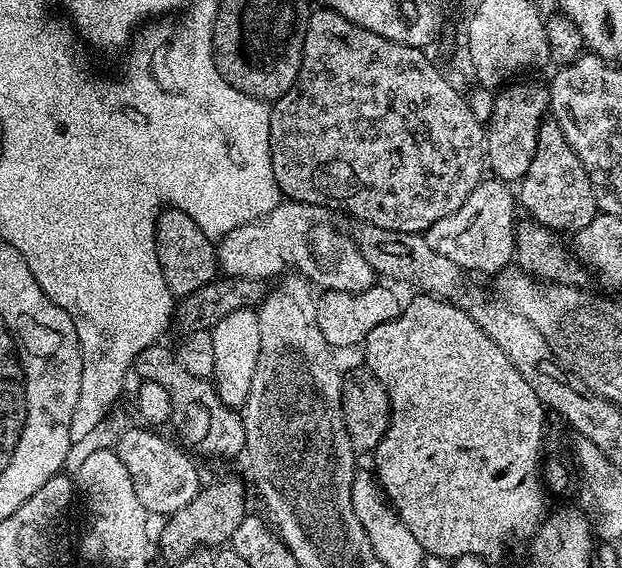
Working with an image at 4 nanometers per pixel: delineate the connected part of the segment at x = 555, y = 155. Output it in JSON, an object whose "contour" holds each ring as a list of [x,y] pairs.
{"contour":[[[553,118],[543,120],[540,126],[536,154],[522,186],[529,217],[535,224],[543,224],[559,234],[574,234],[579,228],[588,226],[599,213],[592,182],[572,146],[568,146],[564,130],[560,130]]]}

